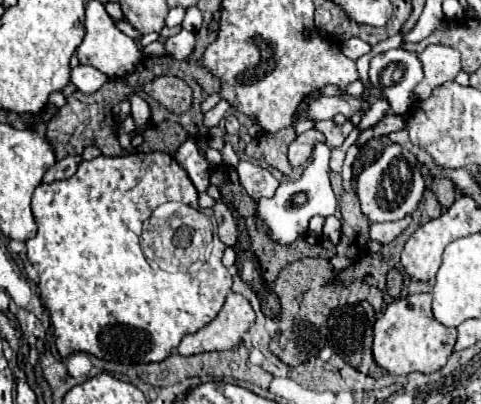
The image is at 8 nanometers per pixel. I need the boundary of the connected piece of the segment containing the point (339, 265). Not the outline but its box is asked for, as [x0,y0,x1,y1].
[331,192,369,270]

